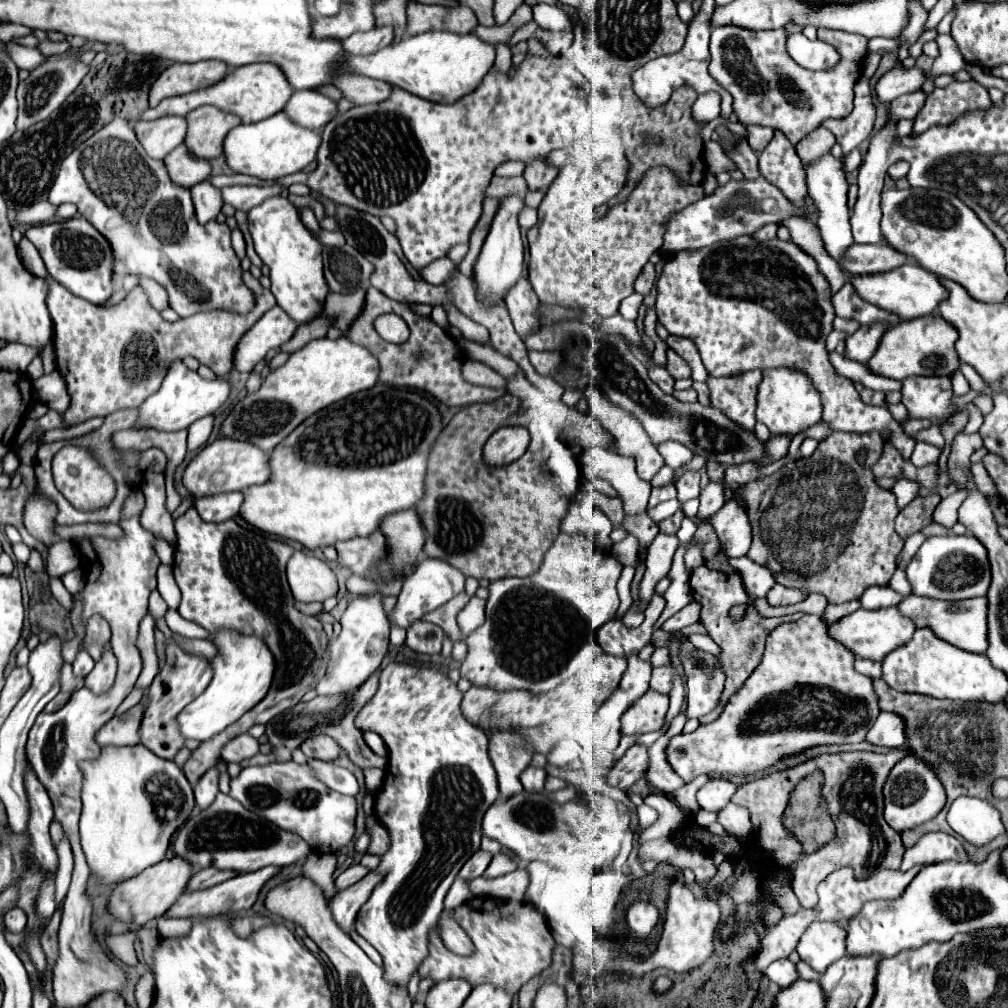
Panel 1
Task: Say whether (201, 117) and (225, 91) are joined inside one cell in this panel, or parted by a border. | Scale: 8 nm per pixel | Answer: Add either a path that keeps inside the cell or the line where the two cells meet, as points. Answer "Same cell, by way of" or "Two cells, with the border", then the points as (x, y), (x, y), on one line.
Two cells, with the border (187, 117), (189, 113), (192, 113), (192, 110), (205, 105), (216, 105), (218, 108), (224, 109), (226, 112), (236, 113), (236, 116), (240, 117)

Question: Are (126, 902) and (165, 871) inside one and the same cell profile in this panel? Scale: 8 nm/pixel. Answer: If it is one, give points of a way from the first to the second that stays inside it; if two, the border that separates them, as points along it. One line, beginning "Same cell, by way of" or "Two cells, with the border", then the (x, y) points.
Same cell, by way of (147, 890)

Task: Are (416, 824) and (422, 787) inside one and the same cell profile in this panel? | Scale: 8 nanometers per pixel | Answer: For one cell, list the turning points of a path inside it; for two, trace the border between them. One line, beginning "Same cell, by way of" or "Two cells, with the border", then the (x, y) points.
Same cell, by way of (420, 807)

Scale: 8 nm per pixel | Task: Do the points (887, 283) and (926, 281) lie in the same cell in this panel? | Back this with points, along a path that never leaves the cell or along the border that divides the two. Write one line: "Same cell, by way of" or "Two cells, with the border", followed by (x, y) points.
Same cell, by way of (909, 282), (925, 279)

